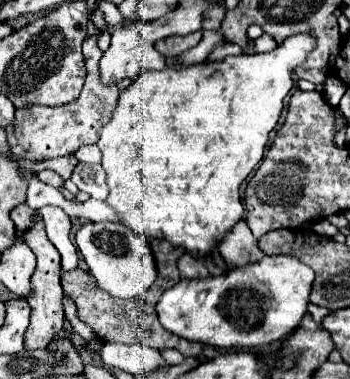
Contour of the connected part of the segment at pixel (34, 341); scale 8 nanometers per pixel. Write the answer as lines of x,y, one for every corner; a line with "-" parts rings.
37,216
35,224
25,232
25,242
27,246
33,250
35,258
37,258
37,268
33,272
33,296
27,298
29,306
31,306
31,322
27,326
25,332
25,350
37,350
37,348
47,348
53,338
57,338
59,330
63,328
65,316
63,316
63,306
61,306
61,298
63,298
63,288
61,288
61,256
55,250
55,246
49,242
47,234
45,234
45,226
43,220

